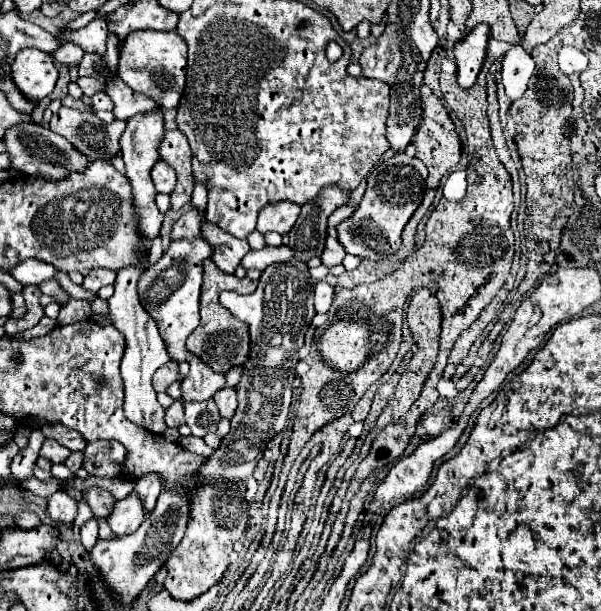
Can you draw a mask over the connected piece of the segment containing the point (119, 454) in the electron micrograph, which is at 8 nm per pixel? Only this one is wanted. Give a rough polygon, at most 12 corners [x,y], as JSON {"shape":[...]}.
{"shape":[[115,440],[87,444],[91,476],[121,476],[125,446]]}

